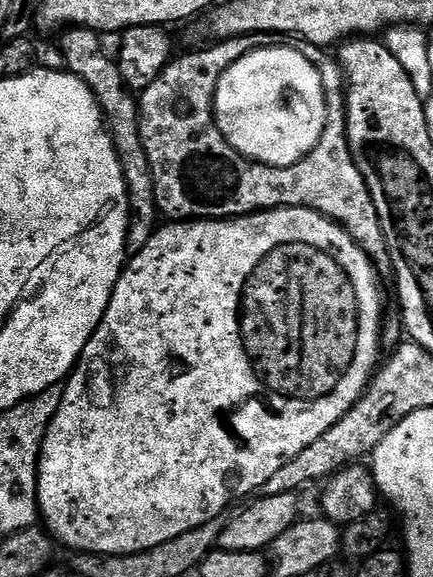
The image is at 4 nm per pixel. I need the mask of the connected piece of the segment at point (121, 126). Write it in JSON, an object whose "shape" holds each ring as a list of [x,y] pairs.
{"shape":[[[70,26],[61,33],[61,36],[62,56],[66,59],[65,67],[69,71],[75,72],[96,94],[98,105],[102,108],[102,115],[106,118],[110,137],[114,139],[114,145],[122,163],[122,173],[130,207],[130,225],[126,231],[126,250],[130,254],[139,252],[144,250],[146,243],[154,237],[160,224],[160,213],[154,193],[154,179],[148,162],[148,154],[144,150],[144,142],[140,138],[138,100],[135,93],[124,82],[118,69],[118,61],[108,58],[108,54],[102,52],[99,33],[90,28]]]}

